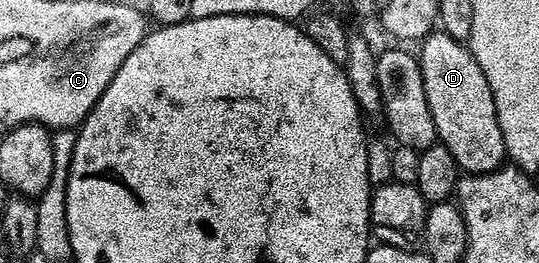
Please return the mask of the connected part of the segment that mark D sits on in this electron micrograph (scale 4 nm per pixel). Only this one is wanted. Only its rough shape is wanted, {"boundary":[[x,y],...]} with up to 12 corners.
{"boundary":[[421,41],[424,98],[463,173],[507,159],[488,78],[463,41]]}

